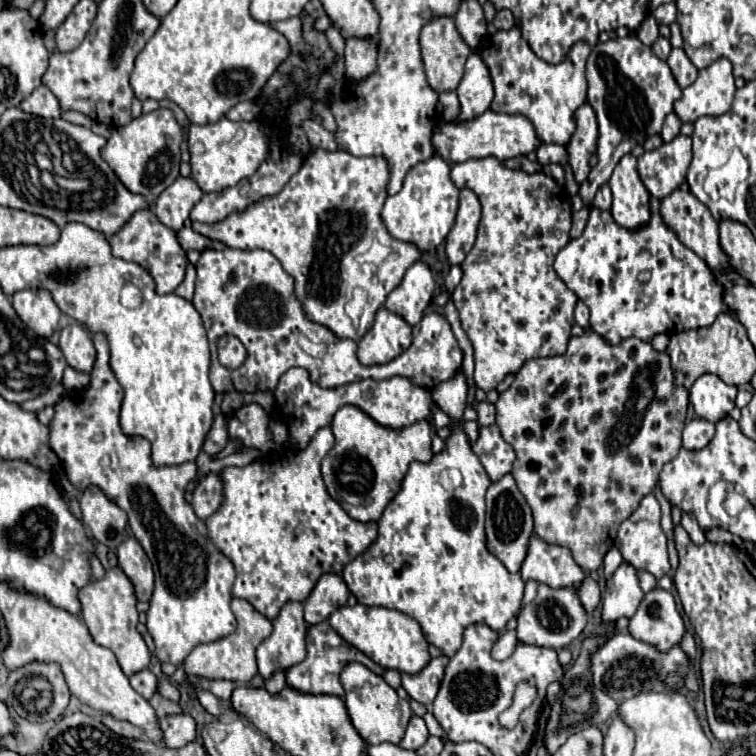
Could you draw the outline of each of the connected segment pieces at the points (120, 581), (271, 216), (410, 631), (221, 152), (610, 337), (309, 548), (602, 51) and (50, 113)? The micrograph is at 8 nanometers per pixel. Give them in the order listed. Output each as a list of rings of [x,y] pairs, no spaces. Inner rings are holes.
[[[118,566],[106,570],[102,580],[90,580],[84,588],[80,588],[78,600],[82,606],[82,620],[86,622],[94,642],[104,648],[110,648],[116,654],[116,658],[122,666],[122,672],[126,676],[148,666],[150,650],[148,650],[144,638],[140,636],[140,632],[136,630],[138,612],[136,612],[134,588],[132,588],[132,582],[124,576],[124,572]]]
[[[318,148],[314,154],[306,156],[300,170],[288,180],[280,194],[264,198],[262,202],[248,206],[246,212],[232,214],[216,224],[192,222],[192,230],[206,238],[218,240],[230,248],[262,248],[274,254],[280,260],[282,268],[294,278],[294,294],[302,302],[306,318],[326,326],[338,338],[350,338],[358,342],[368,332],[368,328],[372,328],[378,308],[384,304],[388,294],[400,284],[404,272],[422,256],[414,244],[392,238],[382,222],[380,212],[386,200],[386,182],[388,166],[384,158],[358,158],[346,150],[326,152]],[[354,288],[364,288],[368,292],[368,306],[360,316],[358,328],[352,326],[350,318],[344,312],[344,306],[352,298]]]
[[[362,604],[342,606],[328,618],[328,622],[348,644],[356,646],[360,652],[364,652],[370,660],[374,660],[386,670],[398,670],[400,674],[416,674],[430,660],[428,642],[422,634],[420,624],[400,610],[376,606],[368,608]]]
[[[222,118],[204,126],[192,124],[188,132],[188,150],[192,156],[192,180],[196,180],[202,192],[220,192],[228,186],[236,186],[242,178],[258,170],[268,154],[268,130],[260,120],[232,122]]]
[[[656,198],[650,200],[652,222],[638,232],[630,232],[618,226],[612,220],[610,212],[592,208],[582,236],[570,240],[554,260],[554,270],[560,280],[590,308],[590,328],[600,334],[608,344],[616,346],[628,338],[650,342],[656,334],[672,336],[682,330],[710,326],[720,312],[729,312],[722,302],[722,288],[716,284],[712,270],[700,256],[686,248],[676,238],[676,234],[662,222],[658,204],[660,202]],[[642,270],[648,270],[652,274],[652,280],[648,284],[638,282],[638,274]]]
[[[326,426],[316,432],[308,448],[304,450],[280,448],[260,456],[248,466],[242,468],[230,466],[218,472],[224,486],[222,488],[224,500],[220,508],[206,520],[210,540],[226,558],[230,558],[230,562],[236,568],[236,582],[232,594],[236,598],[248,600],[268,620],[274,620],[288,600],[304,602],[322,574],[328,572],[340,574],[342,568],[348,562],[352,562],[360,552],[364,552],[364,548],[368,548],[368,544],[372,544],[372,540],[376,538],[374,522],[362,524],[352,520],[342,510],[342,506],[336,500],[332,500],[330,494],[326,492],[320,474],[320,462],[324,460],[324,456],[330,452],[332,446],[334,436],[330,426]]]
[[[636,36],[598,42],[588,56],[586,80],[588,104],[594,108],[600,128],[598,166],[592,168],[588,180],[580,186],[582,200],[592,204],[596,190],[610,180],[620,158],[630,154],[636,144],[642,144],[646,136],[660,134],[666,114],[672,112],[672,104],[680,98],[680,86],[676,84],[670,66]]]
[[[46,86],[36,88],[26,100],[22,100],[20,108],[28,114],[42,116],[42,118],[60,118],[60,114],[62,114],[56,96]]]

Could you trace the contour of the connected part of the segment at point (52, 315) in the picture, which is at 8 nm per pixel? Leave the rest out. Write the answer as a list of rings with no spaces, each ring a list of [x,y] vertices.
[[[20,290],[12,296],[12,306],[20,320],[38,336],[50,338],[58,328],[62,312],[48,290]]]

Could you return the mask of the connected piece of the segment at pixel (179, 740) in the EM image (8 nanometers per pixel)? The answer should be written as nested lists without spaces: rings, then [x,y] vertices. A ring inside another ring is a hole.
[[[190,714],[166,716],[166,718],[158,720],[158,724],[164,734],[164,744],[168,748],[182,748],[188,742],[194,742],[194,738],[196,738],[196,722]]]

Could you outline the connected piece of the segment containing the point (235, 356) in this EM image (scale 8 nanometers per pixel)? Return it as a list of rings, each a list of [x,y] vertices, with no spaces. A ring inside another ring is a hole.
[[[222,336],[220,342],[218,342],[218,358],[220,358],[220,362],[226,368],[234,370],[234,368],[238,368],[244,362],[246,348],[242,346],[242,342],[238,338],[234,338],[234,336]]]

